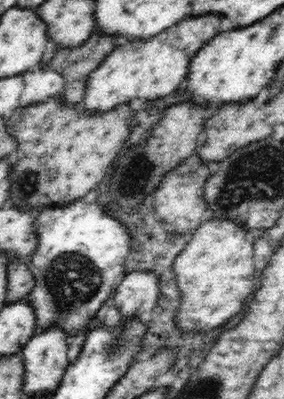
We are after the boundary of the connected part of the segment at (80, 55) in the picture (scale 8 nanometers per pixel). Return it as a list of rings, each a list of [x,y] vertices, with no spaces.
[[[94,32],[79,46],[54,51],[53,59],[48,65],[51,70],[64,75],[62,97],[65,102],[77,104],[83,100],[89,75],[120,42],[118,36]]]

